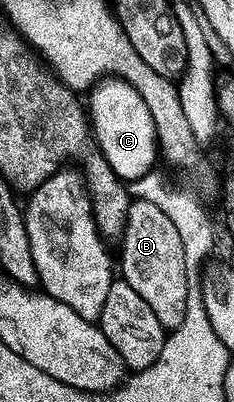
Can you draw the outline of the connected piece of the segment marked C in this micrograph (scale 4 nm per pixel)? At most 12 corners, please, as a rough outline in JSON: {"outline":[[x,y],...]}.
{"outline":[[106,77],[89,92],[92,138],[118,178],[153,172],[144,97]]}

